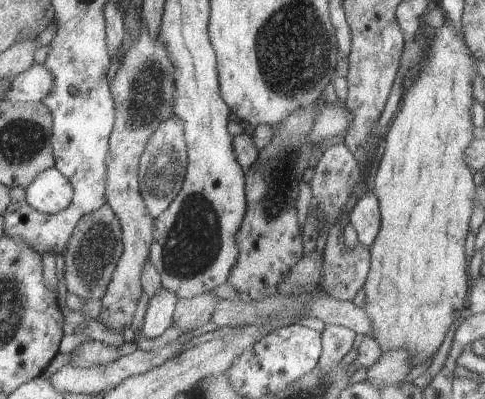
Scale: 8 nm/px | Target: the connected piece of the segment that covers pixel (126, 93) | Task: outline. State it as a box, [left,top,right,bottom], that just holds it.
[98,20,174,333]

